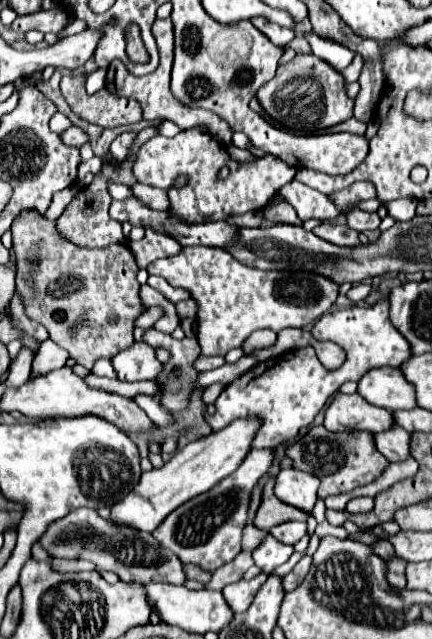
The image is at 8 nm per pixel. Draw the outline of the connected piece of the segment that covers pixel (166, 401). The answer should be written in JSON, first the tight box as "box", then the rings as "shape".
{"box":[142,327,200,411],"shape":[[[150,327],[144,331],[142,341],[150,347],[164,347],[172,353],[170,363],[164,365],[164,371],[156,379],[162,387],[160,403],[166,411],[180,411],[188,405],[188,397],[194,391],[194,381],[198,371],[192,367],[192,361],[200,355],[200,345],[196,339],[184,337],[182,341],[172,339],[170,335]]]}

